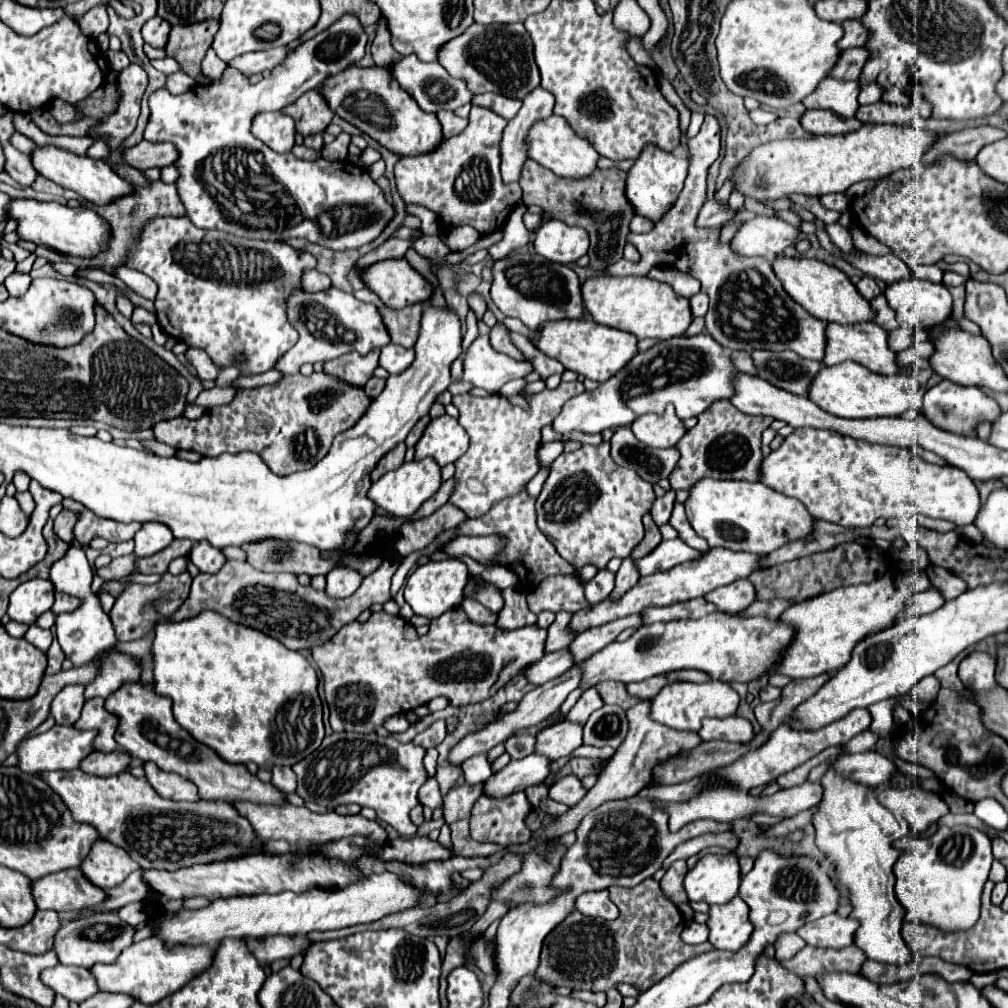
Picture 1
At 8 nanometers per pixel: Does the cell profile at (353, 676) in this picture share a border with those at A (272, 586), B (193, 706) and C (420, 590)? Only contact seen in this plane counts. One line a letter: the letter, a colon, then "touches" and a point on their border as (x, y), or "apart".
A: touches (334, 633)
B: touches (315, 667)
C: touches (445, 612)

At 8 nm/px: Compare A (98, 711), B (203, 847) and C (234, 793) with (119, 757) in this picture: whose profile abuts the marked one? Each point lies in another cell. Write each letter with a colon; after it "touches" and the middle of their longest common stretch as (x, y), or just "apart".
A: touches (106, 752)
B: touches (98, 775)
C: touches (126, 750)

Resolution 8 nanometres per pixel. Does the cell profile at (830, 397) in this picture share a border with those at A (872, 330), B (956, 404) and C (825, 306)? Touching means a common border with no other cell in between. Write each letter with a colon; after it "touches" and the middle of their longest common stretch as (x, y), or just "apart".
A: touches (864, 366)
B: touches (922, 405)
C: apart

